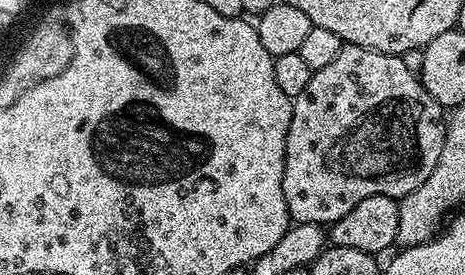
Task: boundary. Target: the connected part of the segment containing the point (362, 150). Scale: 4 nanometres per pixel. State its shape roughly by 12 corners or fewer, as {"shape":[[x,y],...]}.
{"shape":[[346,43],[293,100],[294,224],[400,200],[447,115],[400,55]]}

